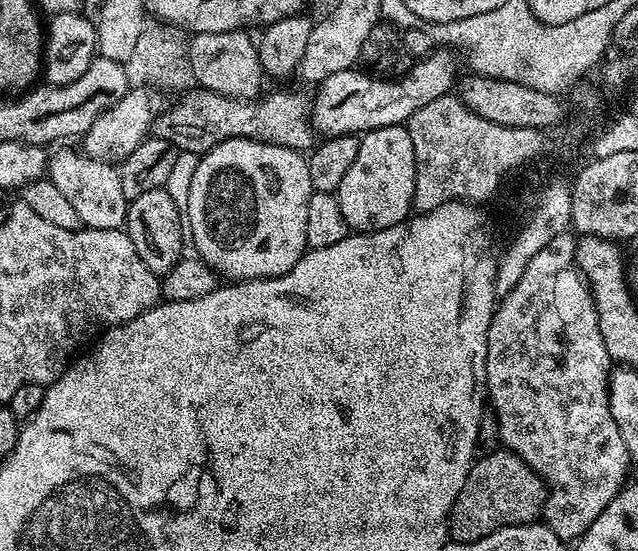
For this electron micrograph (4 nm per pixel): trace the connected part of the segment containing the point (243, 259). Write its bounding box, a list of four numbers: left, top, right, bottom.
[183,138,313,282]

